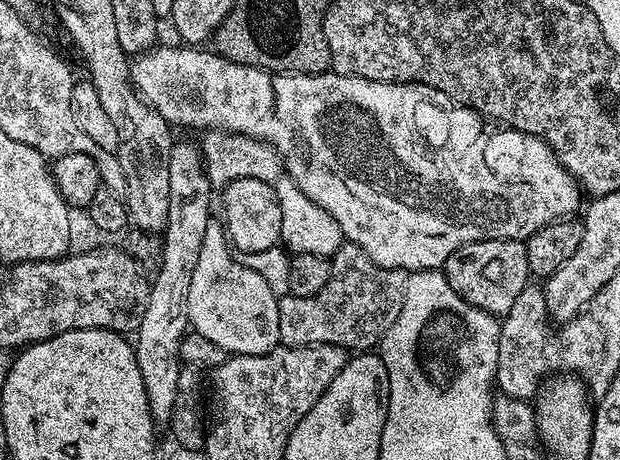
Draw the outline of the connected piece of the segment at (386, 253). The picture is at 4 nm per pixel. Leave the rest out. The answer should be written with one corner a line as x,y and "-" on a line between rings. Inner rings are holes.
180,43
175,44
157,44
148,52
139,54
131,62
132,85
144,98
144,102
154,107
154,111
158,111
158,115
162,115
162,119
166,119
169,126
193,125
196,129
201,128
200,130
241,133
247,137
256,137
267,145
273,145
280,156
283,172
290,179
294,179
297,187
311,201
318,203
318,207
334,215
338,227
349,242
353,241
351,244
355,248
366,251
366,255
370,255
370,259
382,267
405,271
440,269
446,263
446,259
450,259
450,255
458,251
458,247
475,241
524,241
530,235
534,235
534,231
546,227
552,221
571,218
575,214
572,212
576,208
577,210
581,208
582,190
579,181
565,169
563,163
556,158
554,150
543,139
517,129
497,127
485,120
475,109
467,109
465,105
459,105
453,97
446,96
434,87
419,83
398,85
395,81
371,81
361,77
338,75
331,71
271,73
269,69
239,65
221,57
215,51
207,53
207,48
204,47
185,47

